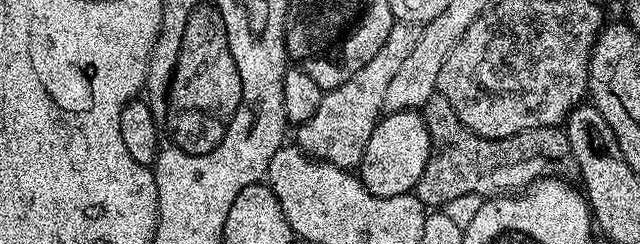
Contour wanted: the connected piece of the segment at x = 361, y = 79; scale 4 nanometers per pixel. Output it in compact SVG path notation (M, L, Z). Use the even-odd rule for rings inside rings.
M396 21L374 59L370 59L370 63L366 63L358 75L350 75L346 83L325 92L324 98L318 103L318 111L314 111L306 124L295 130L295 144L319 162L339 169L355 170L366 151L366 143L370 143L376 122L385 112L384 100L388 84L402 68L404 60L410 56L410 51L414 51L420 31L419 24Z

